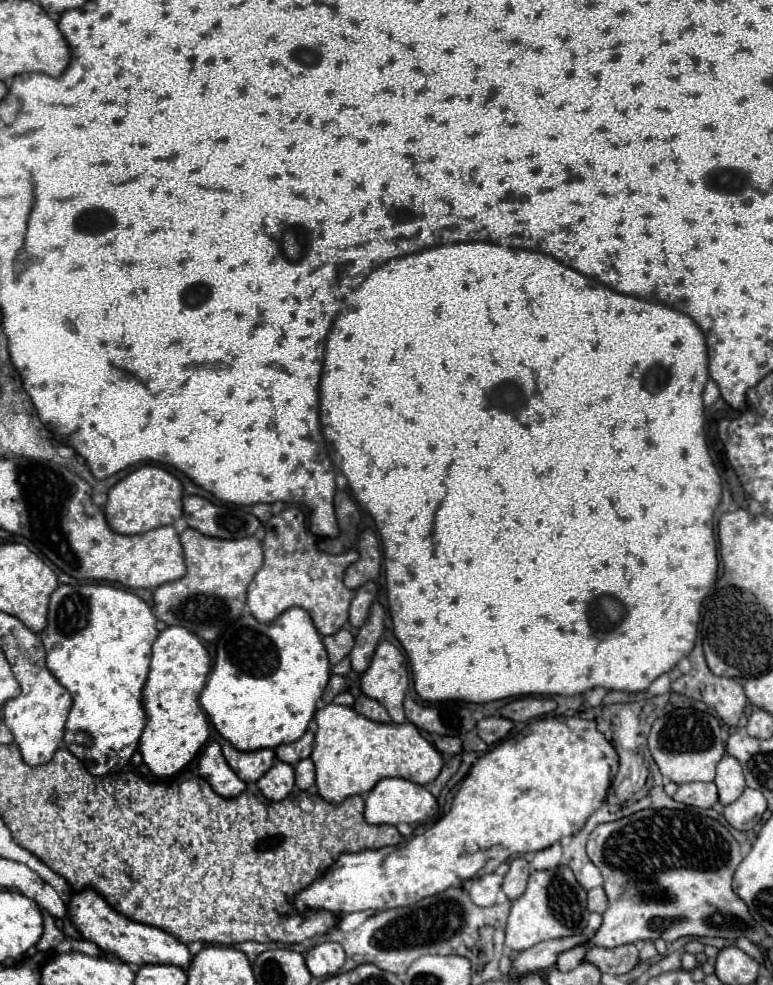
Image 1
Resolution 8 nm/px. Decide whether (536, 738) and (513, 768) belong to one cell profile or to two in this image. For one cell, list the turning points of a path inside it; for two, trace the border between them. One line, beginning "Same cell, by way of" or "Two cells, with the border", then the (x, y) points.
Same cell, by way of (520, 745), (516, 756)

